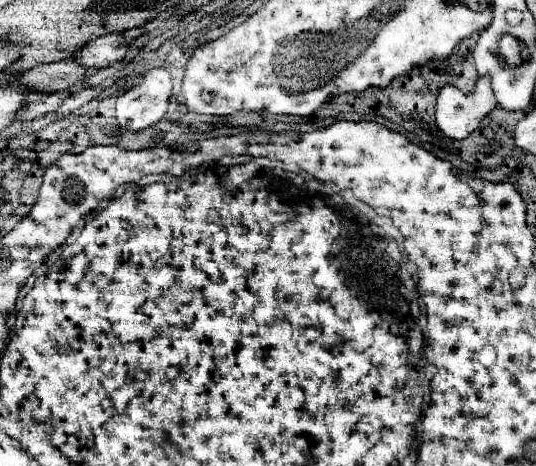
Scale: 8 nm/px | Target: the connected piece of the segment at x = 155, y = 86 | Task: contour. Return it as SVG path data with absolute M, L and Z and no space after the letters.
M163 67L151 69L143 81L131 89L127 89L123 95L117 97L117 121L129 129L129 131L141 131L151 125L155 125L159 119L163 119L167 111L167 101L171 93L171 83L169 83L169 73Z

